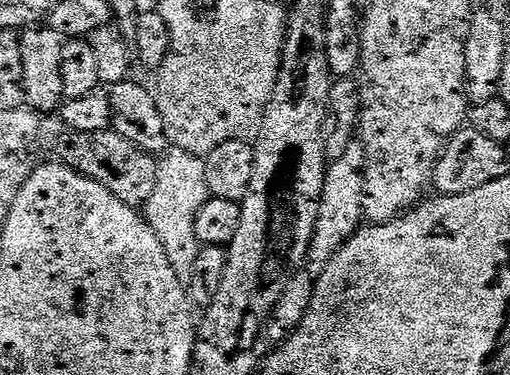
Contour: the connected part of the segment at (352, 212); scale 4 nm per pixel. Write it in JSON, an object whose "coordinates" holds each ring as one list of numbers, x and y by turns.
{"coordinates":[[354,141,343,157,330,162,325,175,325,188,321,194,321,212,317,218,317,228,309,246,309,259,324,265,340,251,350,237,362,226,365,213,365,149,360,142]]}

